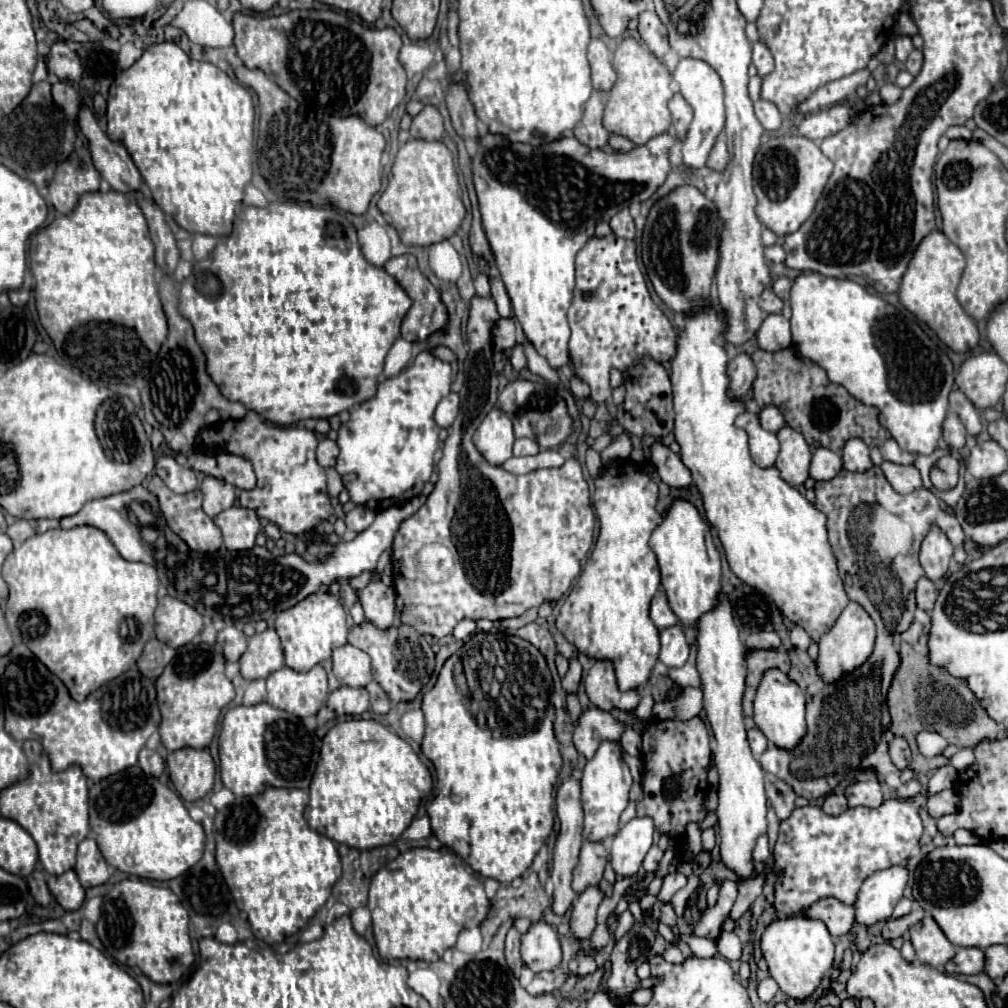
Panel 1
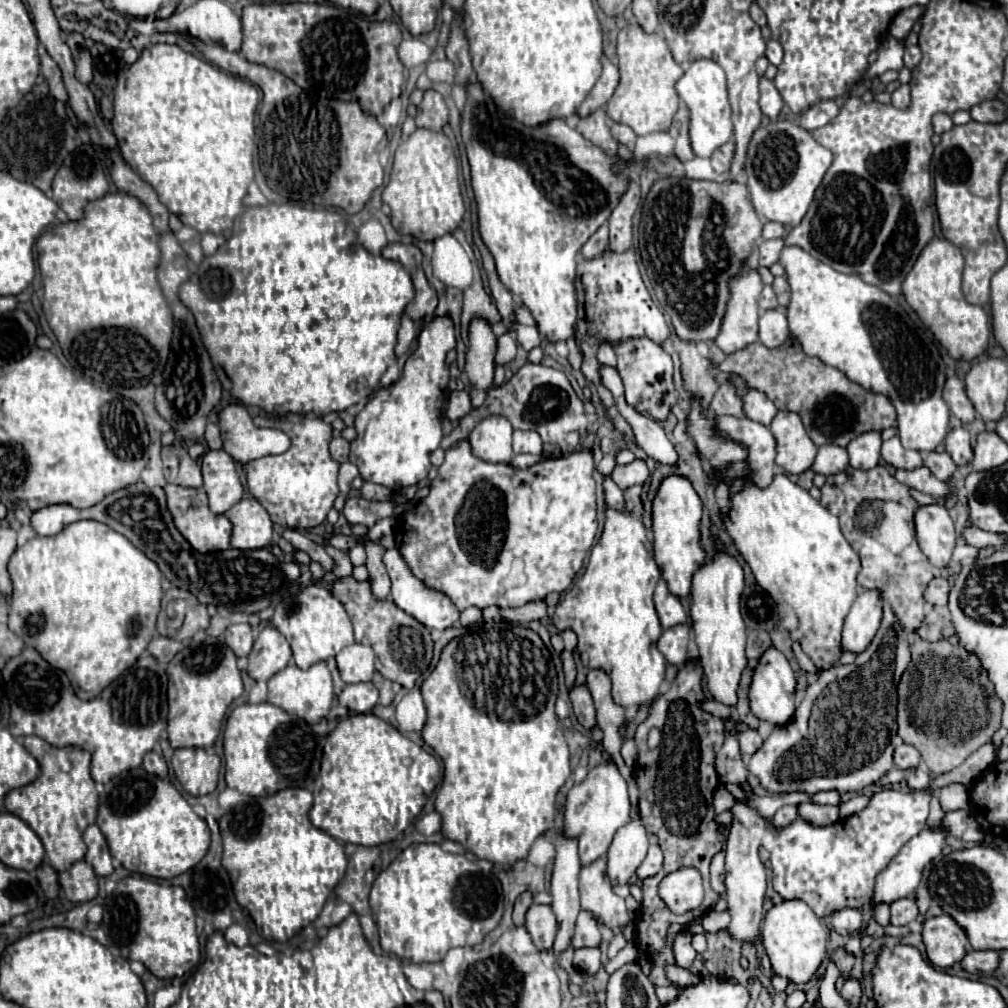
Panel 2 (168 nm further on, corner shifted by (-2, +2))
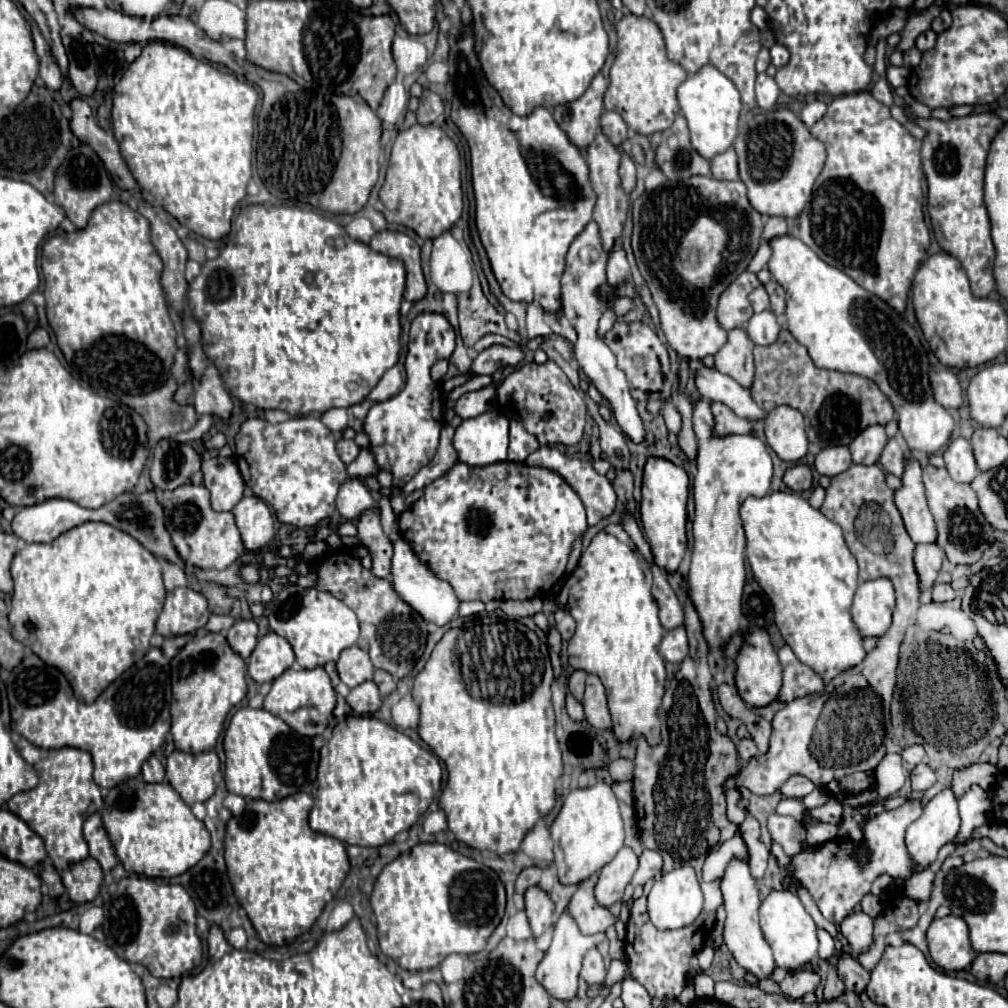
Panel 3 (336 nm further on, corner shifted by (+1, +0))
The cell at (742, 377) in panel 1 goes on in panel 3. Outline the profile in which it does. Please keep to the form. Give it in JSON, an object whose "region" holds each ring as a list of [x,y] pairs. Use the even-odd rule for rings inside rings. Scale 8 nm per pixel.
{"region":[[[713,402],[711,408],[713,408],[713,416],[715,416],[715,426],[713,426],[715,436],[733,436],[733,434],[751,432],[751,422],[735,416],[725,404]]]}

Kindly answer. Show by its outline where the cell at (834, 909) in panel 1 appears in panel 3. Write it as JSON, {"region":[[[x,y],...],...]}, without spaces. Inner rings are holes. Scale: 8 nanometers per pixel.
{"region":[[[853,912],[841,922],[839,928],[855,954],[867,952],[873,944],[873,918],[865,912]]]}

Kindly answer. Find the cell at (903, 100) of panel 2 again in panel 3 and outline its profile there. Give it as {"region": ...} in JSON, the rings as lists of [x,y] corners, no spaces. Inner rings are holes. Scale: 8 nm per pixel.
{"region":[[[991,112],[971,114],[965,118],[943,120],[923,120],[915,118],[921,128],[927,130],[921,148],[921,164],[927,180],[927,212],[935,238],[943,252],[955,256],[965,268],[971,290],[979,298],[987,298],[995,288],[993,260],[995,248],[991,240],[991,224],[983,204],[983,174],[989,144],[997,130],[1005,124]]]}

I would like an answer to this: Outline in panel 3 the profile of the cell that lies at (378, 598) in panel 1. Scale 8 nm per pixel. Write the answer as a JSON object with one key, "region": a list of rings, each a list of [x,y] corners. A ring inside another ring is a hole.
{"region":[[[379,508],[363,510],[357,520],[359,534],[355,538],[343,538],[347,546],[351,544],[363,544],[369,548],[373,556],[373,572],[379,578],[391,576],[391,556],[393,556],[393,542],[385,536],[381,528],[381,512]]]}

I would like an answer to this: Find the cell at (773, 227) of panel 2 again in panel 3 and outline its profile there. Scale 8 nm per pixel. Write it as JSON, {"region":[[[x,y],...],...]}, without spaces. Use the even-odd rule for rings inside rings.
{"region":[[[771,216],[771,218],[767,218],[765,230],[763,230],[763,238],[765,238],[765,240],[771,240],[771,238],[775,238],[775,236],[783,236],[785,232],[787,232],[787,222],[785,222],[785,218],[781,218],[781,216]]]}

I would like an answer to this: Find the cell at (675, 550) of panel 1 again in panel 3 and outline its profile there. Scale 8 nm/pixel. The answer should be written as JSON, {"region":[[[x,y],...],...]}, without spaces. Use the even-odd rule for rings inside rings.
{"region":[[[651,456],[643,468],[643,500],[641,500],[641,522],[645,528],[645,536],[651,544],[651,552],[655,564],[665,568],[667,572],[675,572],[687,548],[685,522],[687,522],[687,498],[689,498],[689,478],[681,466],[665,458]]]}

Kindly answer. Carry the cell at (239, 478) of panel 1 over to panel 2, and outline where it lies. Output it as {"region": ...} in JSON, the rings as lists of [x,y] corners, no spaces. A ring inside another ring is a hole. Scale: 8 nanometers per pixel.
{"region":[[[230,404],[220,412],[222,448],[234,462],[246,466],[266,454],[282,454],[290,448],[290,438],[282,430],[254,426],[250,414],[240,404]]]}

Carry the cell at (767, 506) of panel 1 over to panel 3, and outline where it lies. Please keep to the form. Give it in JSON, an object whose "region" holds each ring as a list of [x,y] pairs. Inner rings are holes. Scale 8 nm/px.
{"region":[[[795,492],[747,498],[741,504],[741,520],[747,534],[749,566],[769,596],[775,624],[795,656],[827,682],[857,666],[867,654],[863,636],[851,618],[857,560],[849,552],[841,528]]]}

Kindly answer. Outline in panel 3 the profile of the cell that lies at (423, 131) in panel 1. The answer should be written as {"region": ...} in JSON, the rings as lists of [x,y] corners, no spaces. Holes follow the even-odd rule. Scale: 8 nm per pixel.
{"region":[[[423,90],[421,98],[419,98],[419,108],[417,108],[417,122],[431,124],[443,114],[443,110],[445,108],[443,108],[443,100],[439,98],[439,94],[435,94],[431,90]]]}

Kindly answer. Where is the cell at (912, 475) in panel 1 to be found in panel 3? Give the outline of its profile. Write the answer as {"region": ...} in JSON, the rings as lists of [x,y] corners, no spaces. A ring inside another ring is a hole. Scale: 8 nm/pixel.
{"region":[[[931,464],[923,468],[923,482],[925,482],[929,510],[935,518],[935,528],[937,528],[935,544],[945,552],[951,564],[971,566],[979,562],[983,554],[989,550],[989,546],[993,544],[995,528],[981,514],[979,504],[977,504],[977,494],[973,492],[973,488],[969,484],[959,484],[951,480],[945,468],[935,468]]]}

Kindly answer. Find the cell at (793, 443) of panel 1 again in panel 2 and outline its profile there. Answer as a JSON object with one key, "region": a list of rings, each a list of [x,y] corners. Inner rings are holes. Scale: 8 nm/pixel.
{"region":[[[778,412],[774,422],[770,424],[770,430],[772,430],[772,434],[776,438],[776,446],[778,446],[776,464],[786,474],[806,472],[812,466],[818,448],[808,438],[798,414]]]}

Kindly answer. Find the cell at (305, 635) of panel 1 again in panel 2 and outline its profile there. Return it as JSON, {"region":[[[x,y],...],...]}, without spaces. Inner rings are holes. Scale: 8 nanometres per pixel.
{"region":[[[318,584],[304,588],[292,600],[280,602],[274,610],[272,622],[288,640],[292,654],[294,654],[294,662],[302,670],[310,668],[316,662],[322,662],[322,660],[336,656],[342,648],[346,648],[354,642],[352,624],[350,624],[350,618],[344,610],[342,602],[330,590],[326,590]]]}

